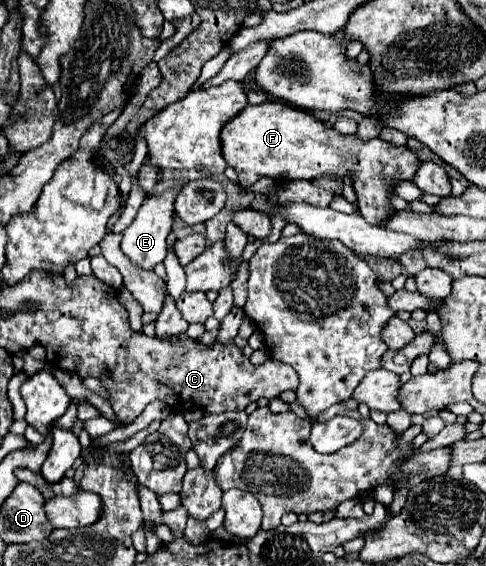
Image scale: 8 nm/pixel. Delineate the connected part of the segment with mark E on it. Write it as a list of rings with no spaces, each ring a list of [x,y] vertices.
[[[166,191],[162,195],[152,195],[146,197],[142,207],[138,209],[136,219],[132,221],[132,225],[122,233],[122,253],[138,267],[152,271],[158,263],[164,261],[166,257],[166,237],[170,233],[172,227],[172,215],[174,215],[174,197],[176,193]]]

